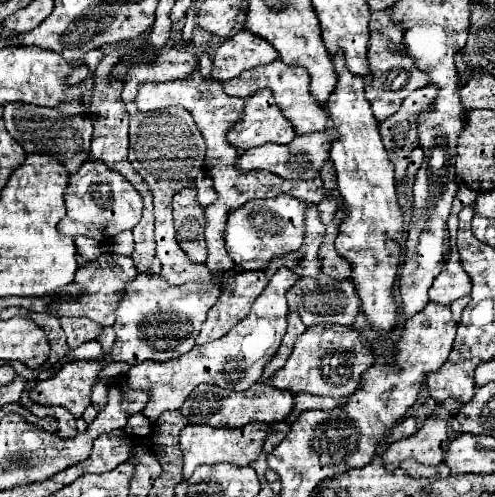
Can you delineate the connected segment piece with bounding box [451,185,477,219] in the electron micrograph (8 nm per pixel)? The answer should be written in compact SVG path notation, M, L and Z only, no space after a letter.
M461 185L461 187L459 187L459 193L455 195L455 201L453 201L451 219L459 219L459 211L461 211L467 203L473 203L475 199L477 199L477 193L473 193L467 185Z

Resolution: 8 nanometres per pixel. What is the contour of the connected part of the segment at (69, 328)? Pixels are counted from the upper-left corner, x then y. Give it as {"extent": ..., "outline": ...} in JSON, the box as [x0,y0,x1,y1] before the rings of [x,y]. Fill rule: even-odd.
{"extent":[59,317,99,343],"outline":[[[61,317],[59,323],[65,333],[81,333],[81,343],[99,335],[99,329],[95,329],[97,323],[93,323],[87,317]]]}

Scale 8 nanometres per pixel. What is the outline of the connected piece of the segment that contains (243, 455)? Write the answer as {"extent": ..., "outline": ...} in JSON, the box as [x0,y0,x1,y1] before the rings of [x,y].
{"extent":[181,425,267,479],"outline":[[[187,425],[181,431],[181,451],[185,457],[183,465],[183,479],[189,479],[195,471],[197,465],[209,463],[231,463],[245,467],[251,461],[255,461],[263,449],[263,441],[267,437],[267,427],[265,425],[251,425],[251,427],[241,427],[241,429],[215,429],[215,427],[203,427],[203,425]]]}

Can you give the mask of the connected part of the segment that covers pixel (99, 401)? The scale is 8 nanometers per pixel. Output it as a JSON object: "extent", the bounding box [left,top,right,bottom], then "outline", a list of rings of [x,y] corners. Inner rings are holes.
{"extent":[91,383,108,409],"outline":[[[95,383],[95,387],[93,387],[91,392],[91,403],[99,409],[99,407],[103,407],[103,403],[107,403],[108,400],[108,387],[105,383]]]}

